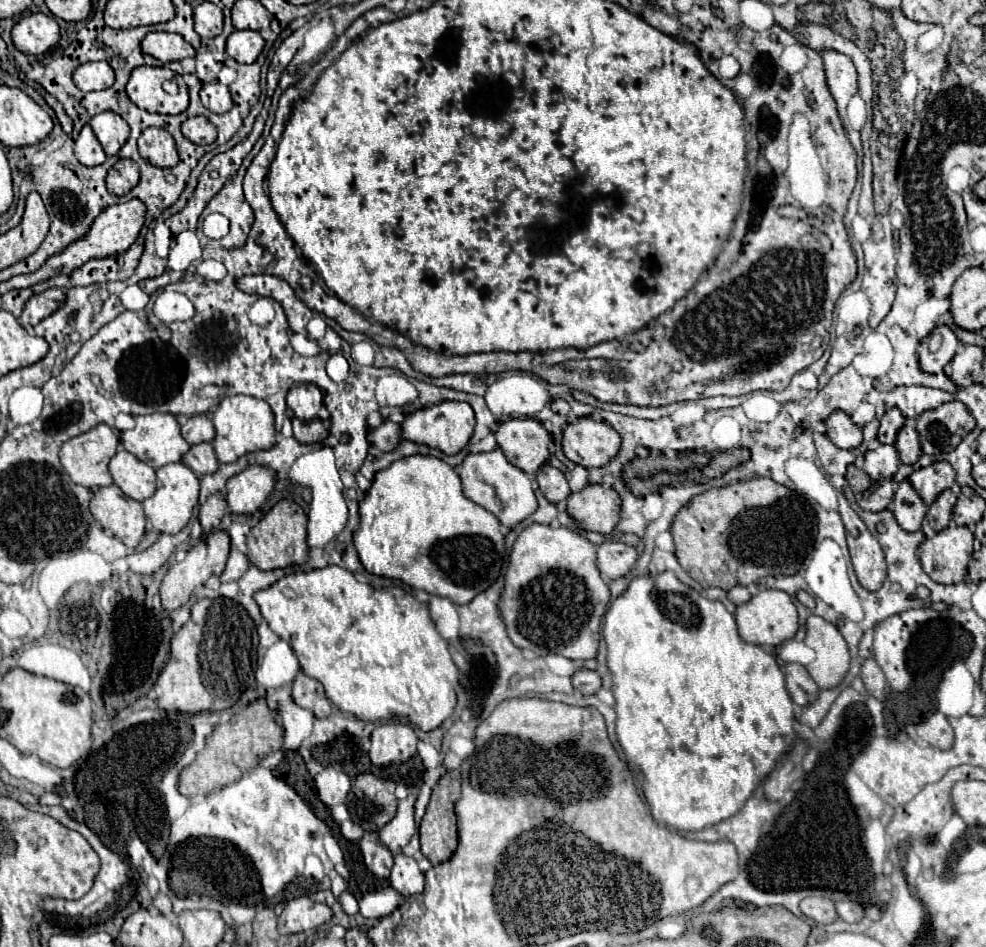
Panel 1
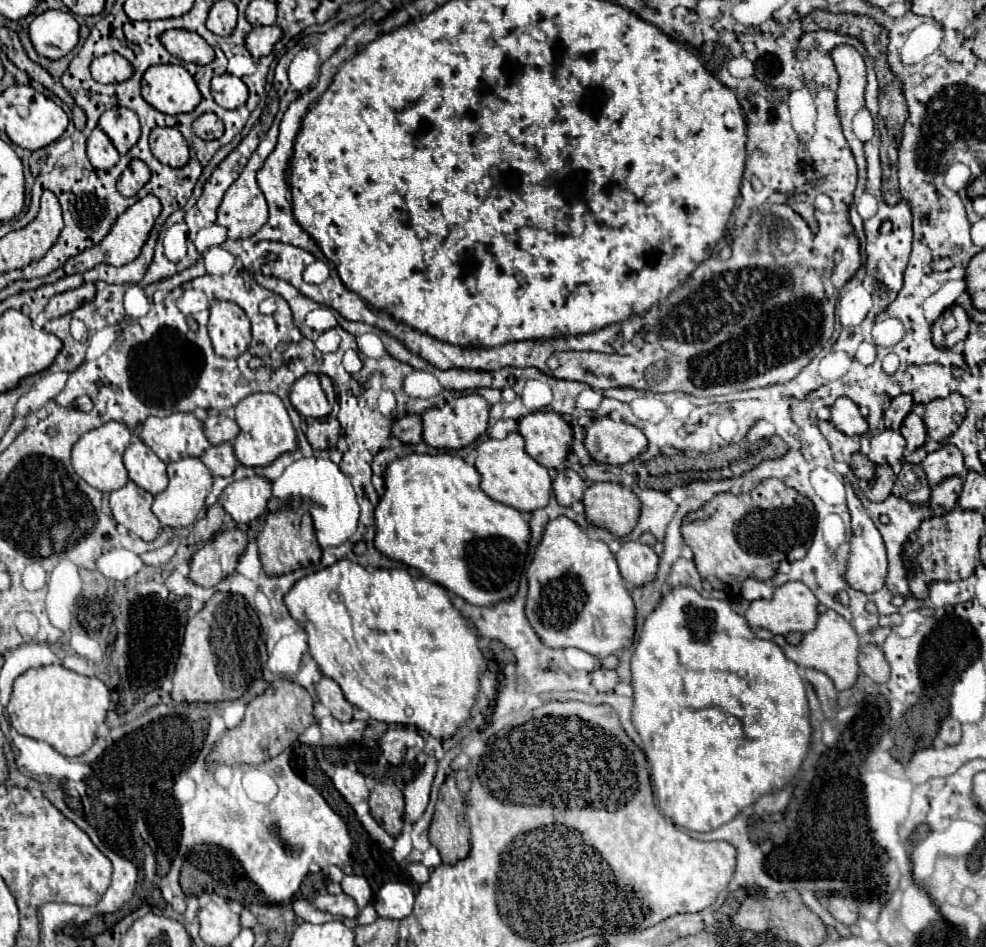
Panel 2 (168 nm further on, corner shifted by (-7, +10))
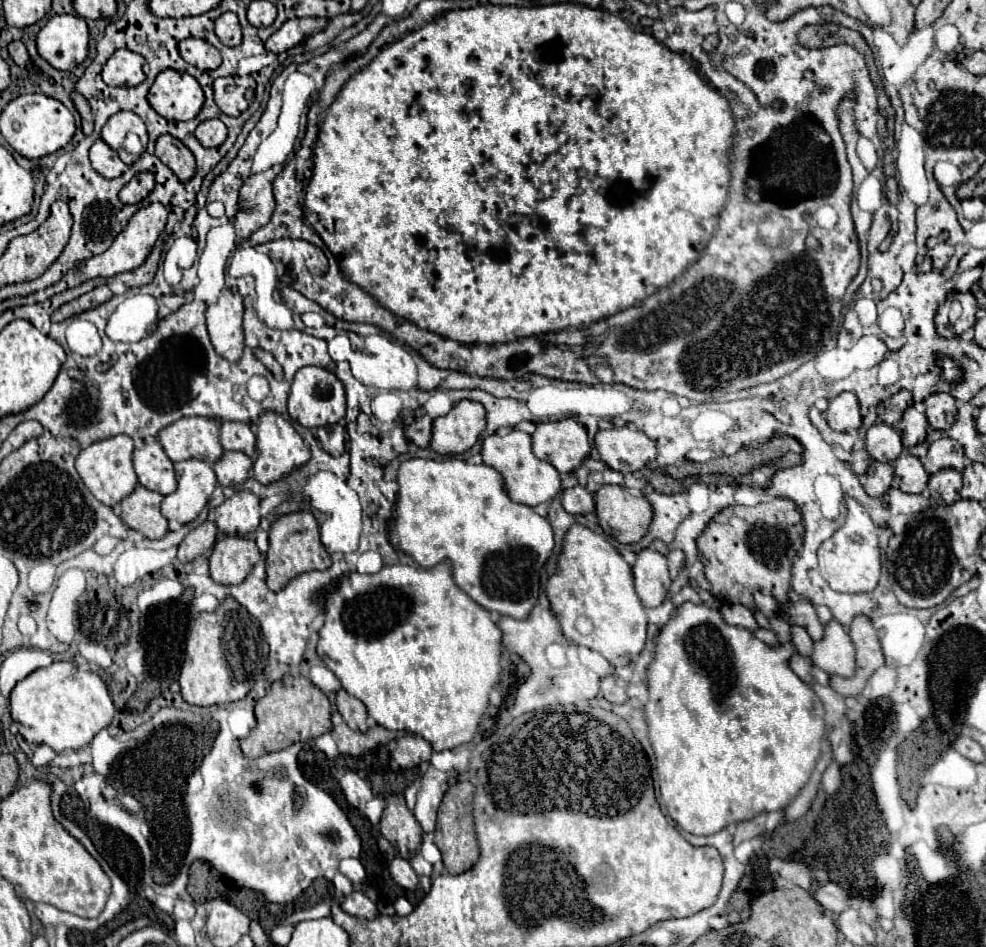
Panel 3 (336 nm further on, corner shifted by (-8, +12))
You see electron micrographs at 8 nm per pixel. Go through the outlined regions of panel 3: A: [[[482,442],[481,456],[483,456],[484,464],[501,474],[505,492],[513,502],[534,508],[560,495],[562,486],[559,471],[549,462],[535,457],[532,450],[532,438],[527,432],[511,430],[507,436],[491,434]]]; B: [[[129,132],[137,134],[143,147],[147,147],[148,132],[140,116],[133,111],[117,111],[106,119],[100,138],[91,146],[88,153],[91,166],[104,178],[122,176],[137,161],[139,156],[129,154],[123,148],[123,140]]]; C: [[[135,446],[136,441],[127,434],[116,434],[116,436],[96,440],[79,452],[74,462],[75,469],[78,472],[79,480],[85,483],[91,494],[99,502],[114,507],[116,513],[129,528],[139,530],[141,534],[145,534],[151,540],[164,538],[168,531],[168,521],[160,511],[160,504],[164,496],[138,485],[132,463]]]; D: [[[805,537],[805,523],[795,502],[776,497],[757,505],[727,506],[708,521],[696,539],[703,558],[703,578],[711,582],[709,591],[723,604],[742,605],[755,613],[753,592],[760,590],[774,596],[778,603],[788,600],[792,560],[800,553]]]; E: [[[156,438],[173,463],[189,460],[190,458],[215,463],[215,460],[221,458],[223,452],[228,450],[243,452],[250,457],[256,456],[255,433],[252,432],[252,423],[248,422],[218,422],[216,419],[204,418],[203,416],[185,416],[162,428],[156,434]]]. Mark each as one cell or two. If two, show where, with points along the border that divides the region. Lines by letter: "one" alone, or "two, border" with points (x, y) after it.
A: one
B: two, border (100, 138), (115, 152), (129, 165)
C: two, border (138, 485), (125, 495), (115, 507)
D: one
E: two, border (219, 422), (218, 439), (224, 450)

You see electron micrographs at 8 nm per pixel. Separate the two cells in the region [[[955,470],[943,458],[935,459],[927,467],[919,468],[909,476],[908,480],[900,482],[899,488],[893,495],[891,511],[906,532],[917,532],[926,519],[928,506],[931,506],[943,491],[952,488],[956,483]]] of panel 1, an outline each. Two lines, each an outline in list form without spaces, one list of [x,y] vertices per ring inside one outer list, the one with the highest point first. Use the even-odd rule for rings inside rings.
[[[939,458],[935,459],[930,466],[914,470],[908,481],[928,507],[935,502],[943,491],[954,486],[956,483],[955,475],[955,470],[951,464],[943,458]]]
[[[910,481],[900,482],[891,505],[891,511],[899,526],[906,532],[917,532],[924,524],[927,510],[928,507],[913,489]]]

